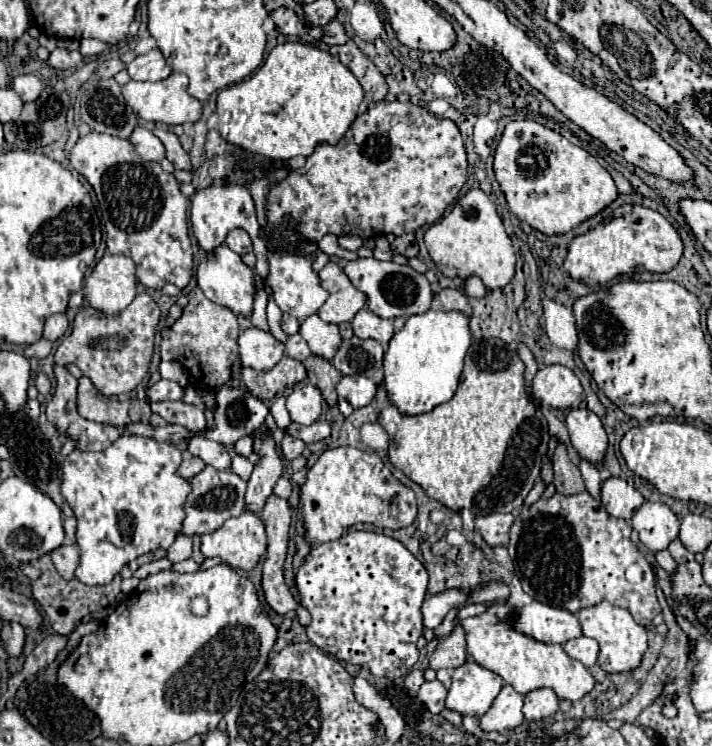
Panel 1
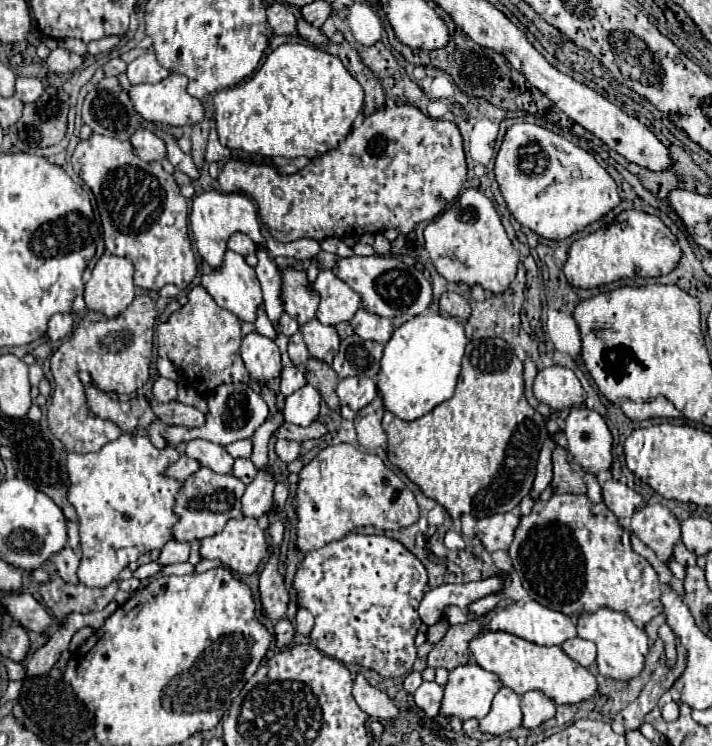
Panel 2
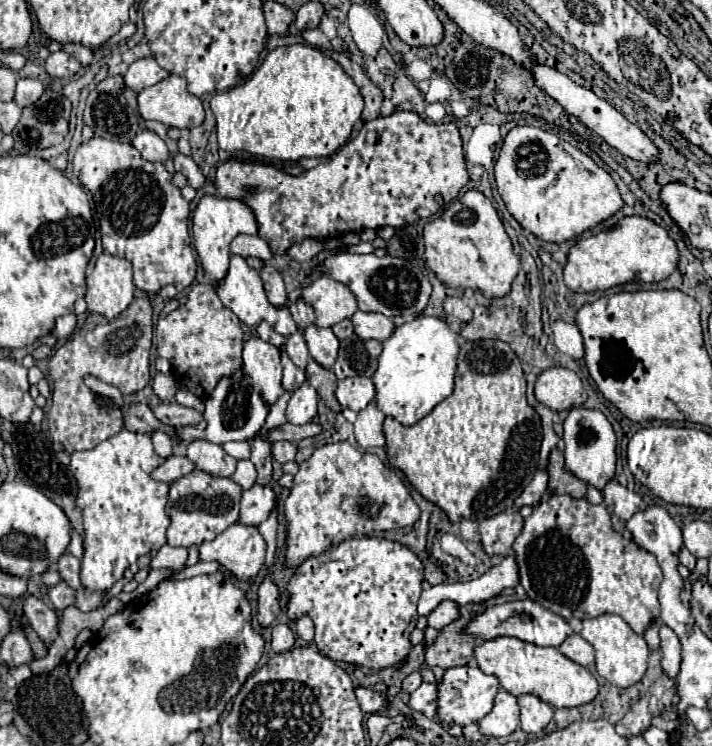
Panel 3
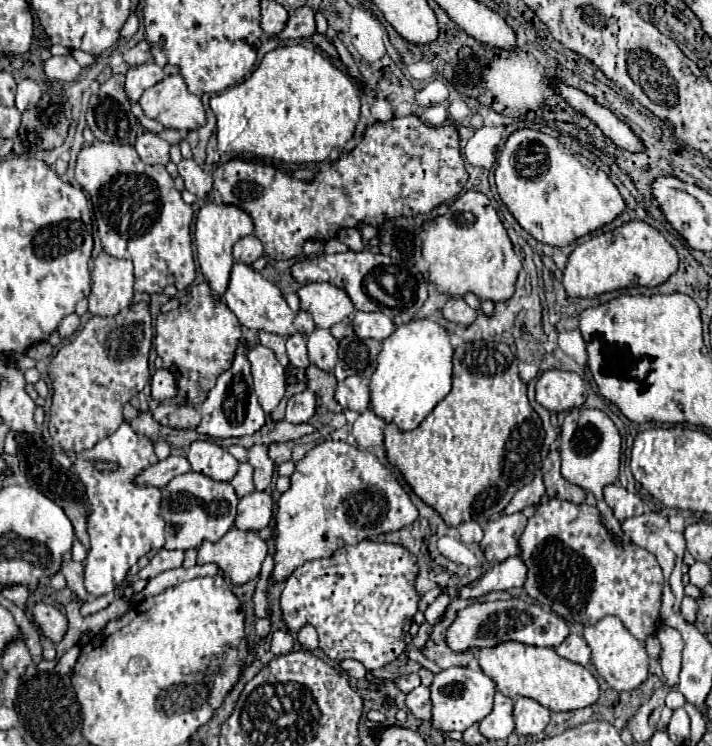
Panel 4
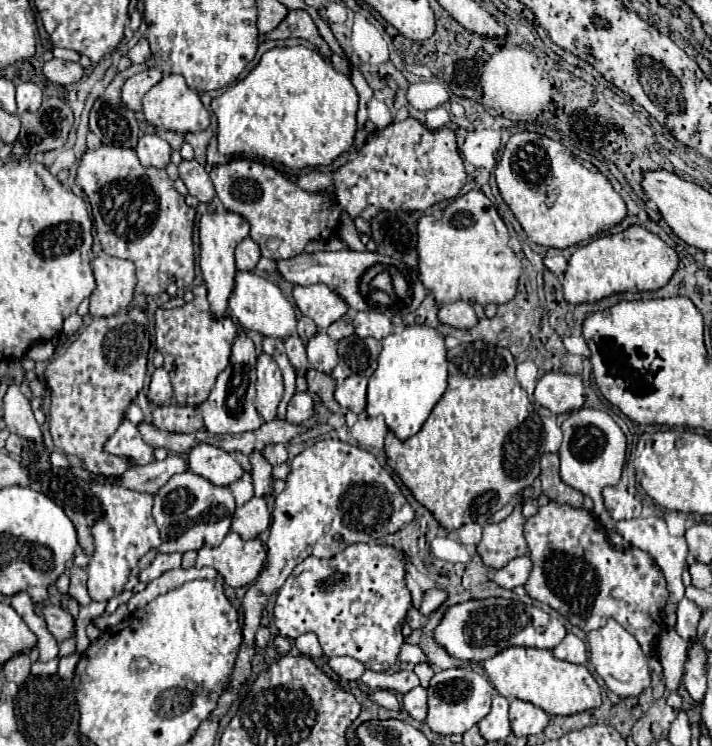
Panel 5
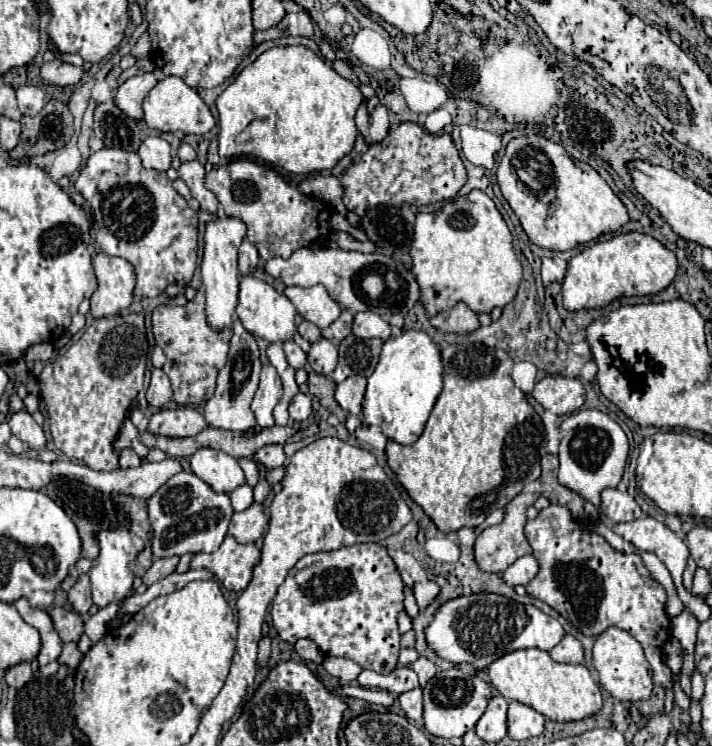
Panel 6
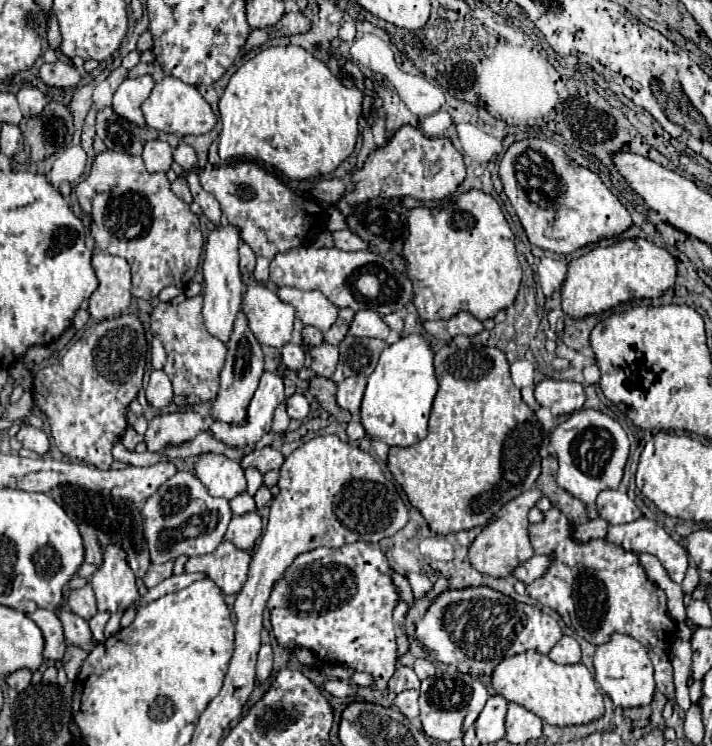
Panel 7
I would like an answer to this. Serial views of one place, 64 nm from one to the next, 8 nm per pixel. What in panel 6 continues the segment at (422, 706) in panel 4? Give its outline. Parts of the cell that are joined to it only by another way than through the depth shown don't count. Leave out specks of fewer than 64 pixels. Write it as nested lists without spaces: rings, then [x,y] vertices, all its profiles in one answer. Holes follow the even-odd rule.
[[[414,688],[414,690],[408,690],[408,692],[400,694],[398,702],[400,702],[400,708],[406,712],[406,716],[410,720],[422,720],[422,714],[424,714],[422,688]]]

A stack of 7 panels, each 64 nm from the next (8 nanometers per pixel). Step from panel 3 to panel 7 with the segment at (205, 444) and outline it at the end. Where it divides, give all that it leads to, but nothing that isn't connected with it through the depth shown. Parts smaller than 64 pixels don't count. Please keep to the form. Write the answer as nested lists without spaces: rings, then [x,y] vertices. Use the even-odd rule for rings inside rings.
[[[200,454],[194,470],[212,496],[230,500],[232,496],[236,496],[236,492],[246,490],[246,478],[240,462],[230,460],[224,454]]]

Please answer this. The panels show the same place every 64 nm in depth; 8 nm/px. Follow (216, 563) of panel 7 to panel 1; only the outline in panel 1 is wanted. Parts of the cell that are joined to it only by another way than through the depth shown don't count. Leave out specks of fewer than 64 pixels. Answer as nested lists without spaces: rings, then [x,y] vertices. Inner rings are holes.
[[[244,510],[240,516],[228,518],[222,524],[222,528],[202,536],[202,554],[206,558],[220,556],[222,562],[232,566],[232,568],[240,568],[240,570],[250,572],[258,564],[258,560],[264,552],[266,552],[266,526],[260,520],[260,516],[256,512],[250,512],[250,510]]]

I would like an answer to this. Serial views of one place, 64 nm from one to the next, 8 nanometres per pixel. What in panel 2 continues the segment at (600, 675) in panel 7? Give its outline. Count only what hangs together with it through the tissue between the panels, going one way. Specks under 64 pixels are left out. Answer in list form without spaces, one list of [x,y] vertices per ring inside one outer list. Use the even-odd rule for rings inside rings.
[[[598,608],[596,612],[582,614],[578,618],[578,636],[592,640],[598,646],[596,664],[600,674],[616,680],[630,680],[642,672],[644,658],[648,654],[648,634],[638,628],[628,614],[610,608]]]

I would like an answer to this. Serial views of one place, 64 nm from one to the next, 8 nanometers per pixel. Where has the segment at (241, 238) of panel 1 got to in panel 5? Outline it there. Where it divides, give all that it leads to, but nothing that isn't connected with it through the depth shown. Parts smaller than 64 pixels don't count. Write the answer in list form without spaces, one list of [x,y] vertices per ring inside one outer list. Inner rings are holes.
[[[244,238],[236,246],[236,266],[238,270],[254,270],[260,260],[260,246],[252,238]]]

